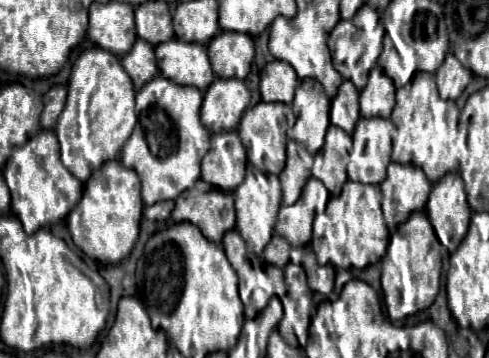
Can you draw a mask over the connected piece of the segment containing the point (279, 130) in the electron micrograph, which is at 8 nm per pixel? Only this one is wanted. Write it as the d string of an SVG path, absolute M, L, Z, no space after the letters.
M259 102L257 106L249 108L239 124L237 134L241 136L241 142L245 146L249 162L263 170L265 174L279 174L285 166L285 144L287 144L287 132L289 127L293 127L296 121L291 107L281 102Z

